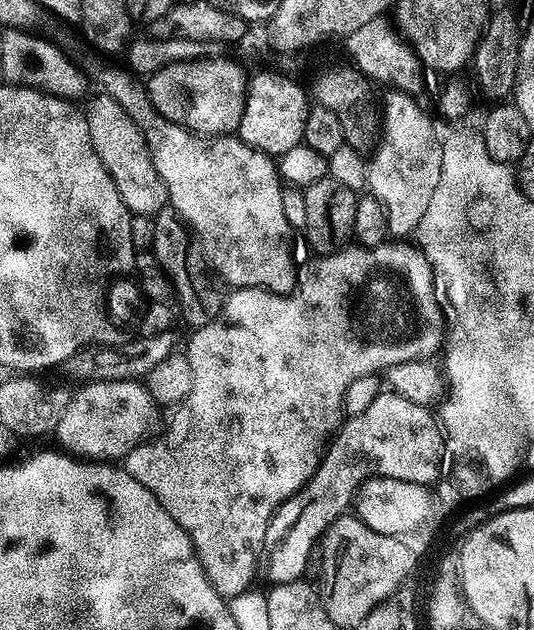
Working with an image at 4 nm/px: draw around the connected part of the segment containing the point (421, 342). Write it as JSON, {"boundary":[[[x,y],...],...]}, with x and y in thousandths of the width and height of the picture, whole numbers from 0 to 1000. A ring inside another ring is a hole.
{"boundary":[[[727,383],[704,392],[674,392],[650,389],[625,398],[622,405],[582,408],[575,419],[566,419],[556,437],[556,454],[543,468],[513,468],[507,462],[494,462],[489,456],[449,456],[434,460],[418,476],[414,497],[391,516],[363,521],[358,541],[346,552],[346,562],[361,586],[363,614],[346,630],[346,637],[318,654],[320,667],[313,679],[298,692],[277,695],[260,703],[234,725],[234,744],[287,789],[294,789],[300,803],[339,840],[358,854],[365,867],[365,881],[388,921],[403,930],[403,938],[425,954],[472,937],[478,919],[478,892],[487,892],[489,870],[496,840],[511,821],[511,814],[541,789],[549,789],[590,754],[597,743],[597,732],[612,714],[616,698],[625,692],[639,667],[644,663],[642,632],[646,617],[669,605],[669,598],[710,595],[723,590],[727,583],[773,573],[775,570],[805,571],[820,565],[833,541],[833,502],[826,486],[824,470],[818,467],[815,440],[807,433],[807,422],[783,390],[770,392],[762,383]]]}

